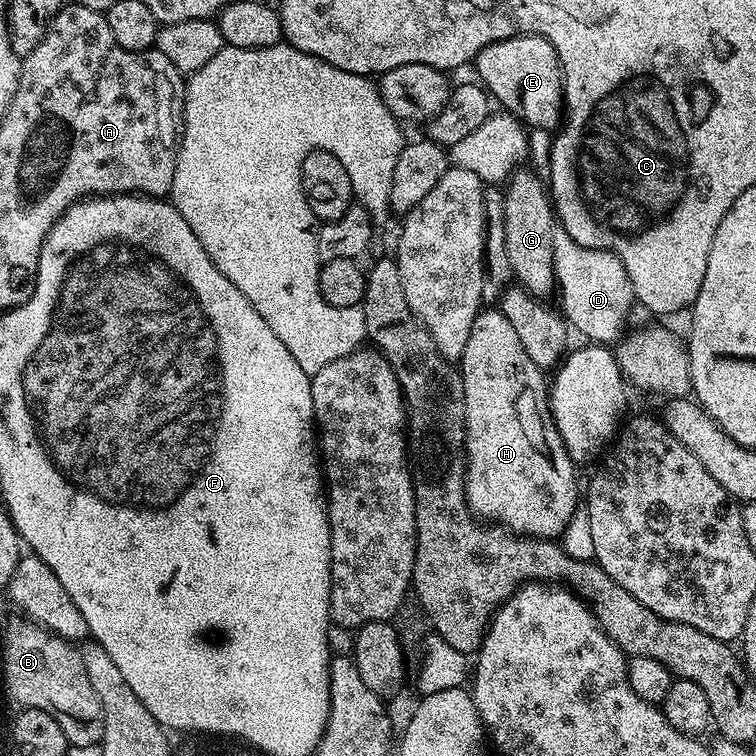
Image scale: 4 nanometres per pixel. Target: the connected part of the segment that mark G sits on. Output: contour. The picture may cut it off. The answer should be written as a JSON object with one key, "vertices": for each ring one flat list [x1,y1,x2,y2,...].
{"vertices":[[517,170,508,177,504,192,504,225,506,226,506,254,510,258,512,275,521,287,534,296,548,298,557,291,554,270,554,234,558,230,556,213,552,207,545,181,532,172]]}

